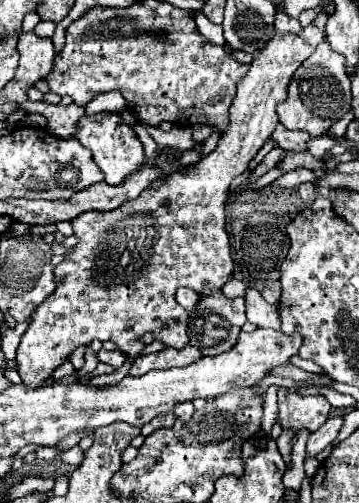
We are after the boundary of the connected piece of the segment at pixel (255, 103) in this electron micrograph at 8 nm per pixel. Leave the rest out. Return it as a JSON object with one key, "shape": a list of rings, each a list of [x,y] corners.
{"shape":[[[306,26],[302,34],[274,34],[274,38],[254,56],[248,74],[238,82],[238,94],[230,106],[230,124],[222,132],[214,152],[204,156],[198,164],[172,172],[160,186],[148,186],[136,200],[124,202],[116,210],[98,212],[90,210],[72,220],[74,236],[78,244],[72,252],[64,254],[64,262],[54,268],[56,290],[42,302],[32,314],[32,322],[22,336],[16,352],[18,372],[24,386],[38,388],[68,356],[92,340],[114,342],[128,358],[138,358],[146,344],[142,336],[152,332],[164,346],[184,348],[188,344],[188,312],[176,302],[176,290],[186,286],[200,296],[220,290],[232,274],[234,262],[230,252],[230,240],[226,232],[224,204],[228,198],[230,182],[248,170],[250,160],[260,152],[262,144],[270,138],[278,124],[278,104],[286,102],[288,84],[298,66],[312,54],[312,50],[324,40],[324,32],[316,26]]]}

